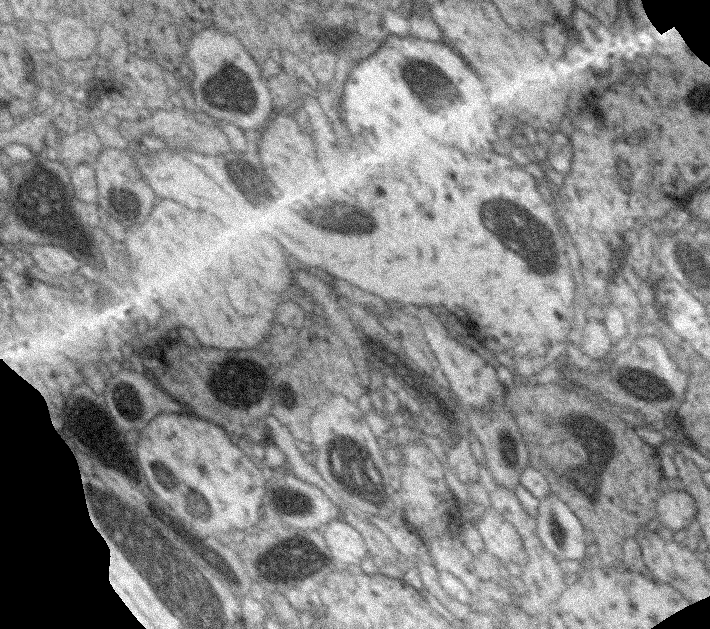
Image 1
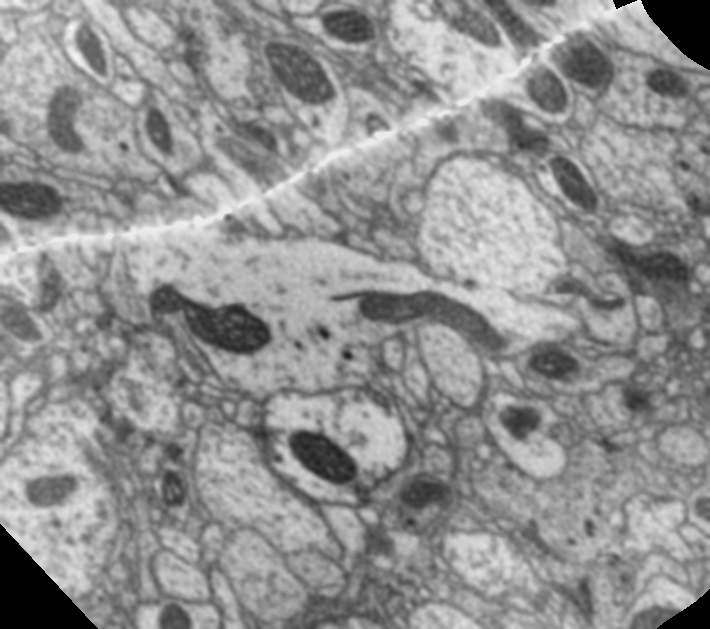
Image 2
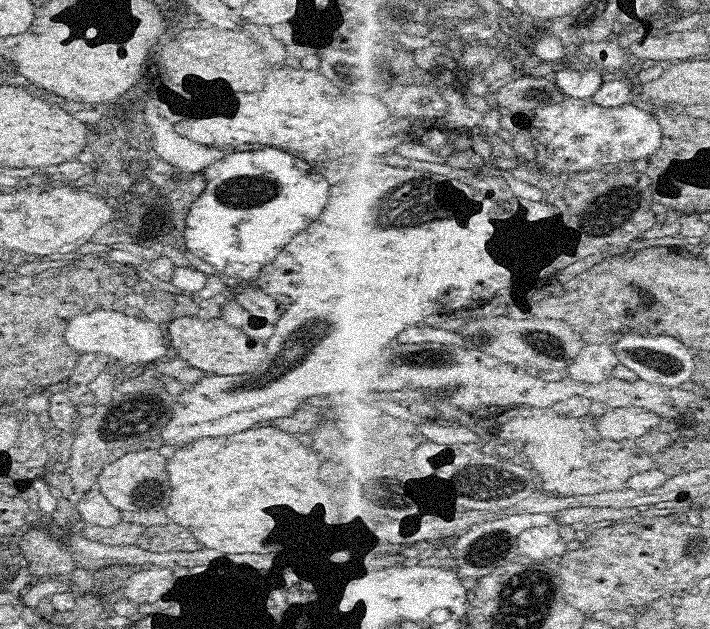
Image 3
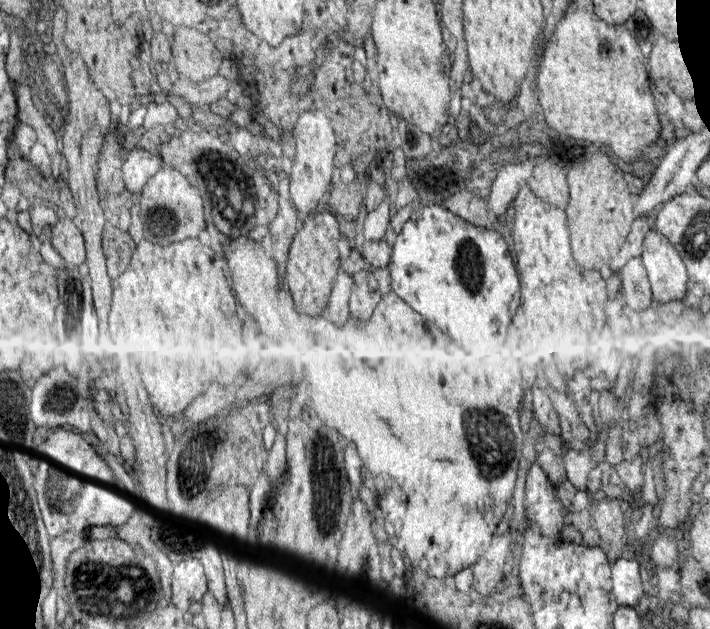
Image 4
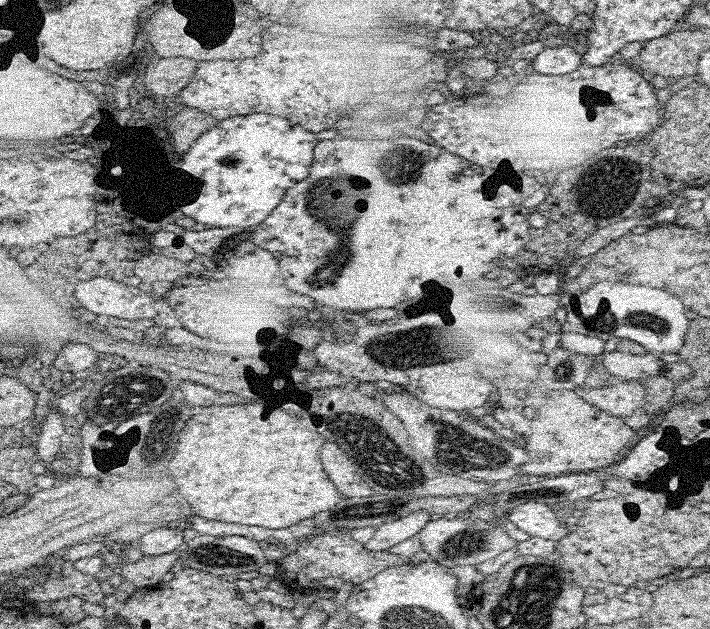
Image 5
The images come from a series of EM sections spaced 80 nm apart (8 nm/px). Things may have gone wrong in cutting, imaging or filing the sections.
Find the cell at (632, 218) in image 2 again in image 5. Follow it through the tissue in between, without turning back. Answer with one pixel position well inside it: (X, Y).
(160, 541)

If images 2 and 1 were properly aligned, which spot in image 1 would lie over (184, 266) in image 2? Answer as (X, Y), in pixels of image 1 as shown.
(519, 290)

